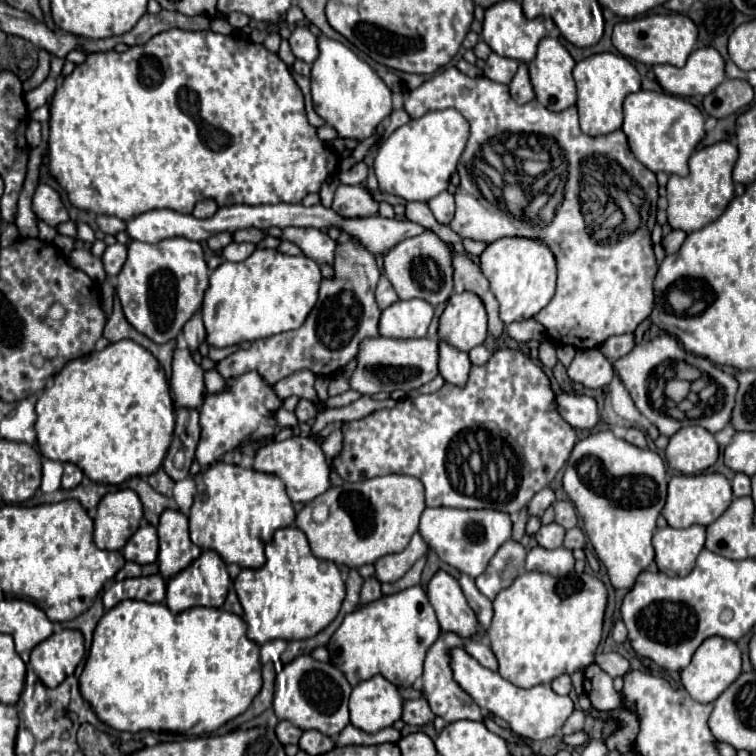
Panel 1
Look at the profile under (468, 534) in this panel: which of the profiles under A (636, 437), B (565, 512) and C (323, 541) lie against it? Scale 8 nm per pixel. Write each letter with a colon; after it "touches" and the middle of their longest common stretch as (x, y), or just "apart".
A: apart
B: apart
C: touches (419, 519)

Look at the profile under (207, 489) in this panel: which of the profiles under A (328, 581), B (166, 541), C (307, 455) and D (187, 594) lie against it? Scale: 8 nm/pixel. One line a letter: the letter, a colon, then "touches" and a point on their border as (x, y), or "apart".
A: touches (264, 547)
B: touches (189, 535)
C: touches (278, 478)
D: touches (217, 553)

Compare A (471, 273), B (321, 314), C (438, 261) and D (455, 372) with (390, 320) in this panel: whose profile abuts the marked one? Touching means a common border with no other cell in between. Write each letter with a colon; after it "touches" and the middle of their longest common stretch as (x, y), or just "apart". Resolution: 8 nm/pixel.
A: apart
B: touches (378, 323)
C: touches (418, 299)
D: apart

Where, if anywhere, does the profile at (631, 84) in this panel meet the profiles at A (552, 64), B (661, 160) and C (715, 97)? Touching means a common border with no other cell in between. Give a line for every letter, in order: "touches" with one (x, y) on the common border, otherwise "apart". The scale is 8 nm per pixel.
A: touches (574, 83)
B: touches (622, 105)
C: apart

